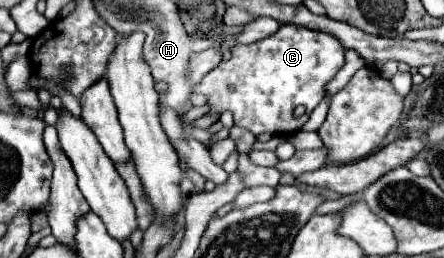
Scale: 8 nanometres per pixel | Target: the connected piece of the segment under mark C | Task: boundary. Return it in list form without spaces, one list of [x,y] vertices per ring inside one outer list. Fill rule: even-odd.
[[[281,25],[281,29],[269,39],[261,39],[249,45],[237,45],[231,49],[231,57],[223,59],[205,79],[197,85],[197,91],[209,97],[211,111],[231,109],[235,123],[259,133],[295,133],[307,123],[311,111],[321,103],[323,87],[345,65],[345,47],[327,33],[303,33],[299,25]],[[303,105],[307,113],[299,119],[293,117],[293,109]]]

